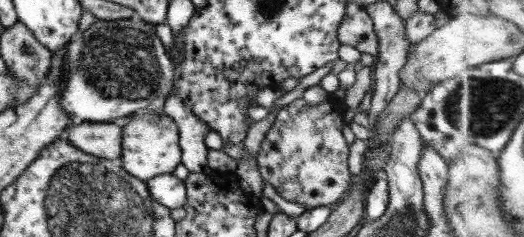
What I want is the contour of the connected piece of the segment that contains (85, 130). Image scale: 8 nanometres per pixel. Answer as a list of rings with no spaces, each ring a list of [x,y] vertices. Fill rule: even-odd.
[[[119,117],[115,119],[115,124],[110,122],[97,123],[97,122],[79,122],[72,123],[65,131],[64,137],[66,140],[77,149],[80,149],[83,153],[88,153],[93,157],[118,160],[121,151],[121,129],[125,123],[127,123],[128,117]]]

